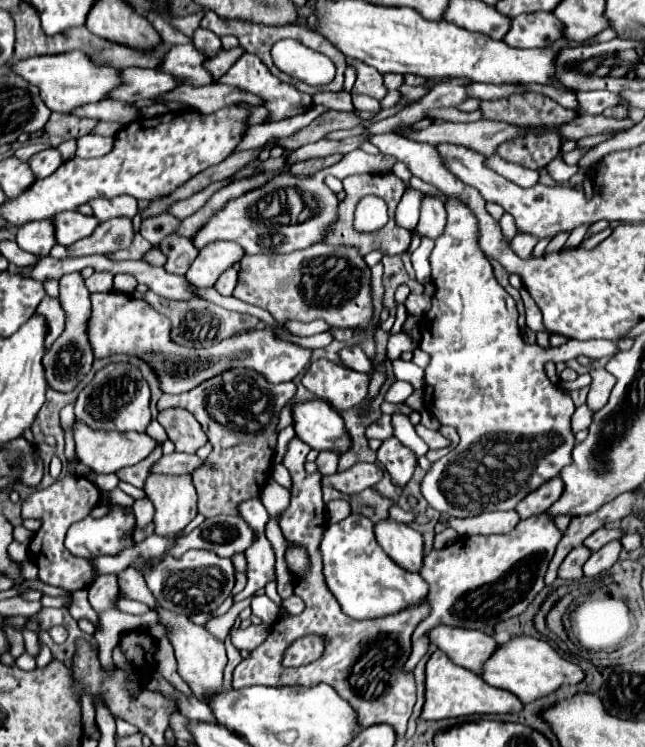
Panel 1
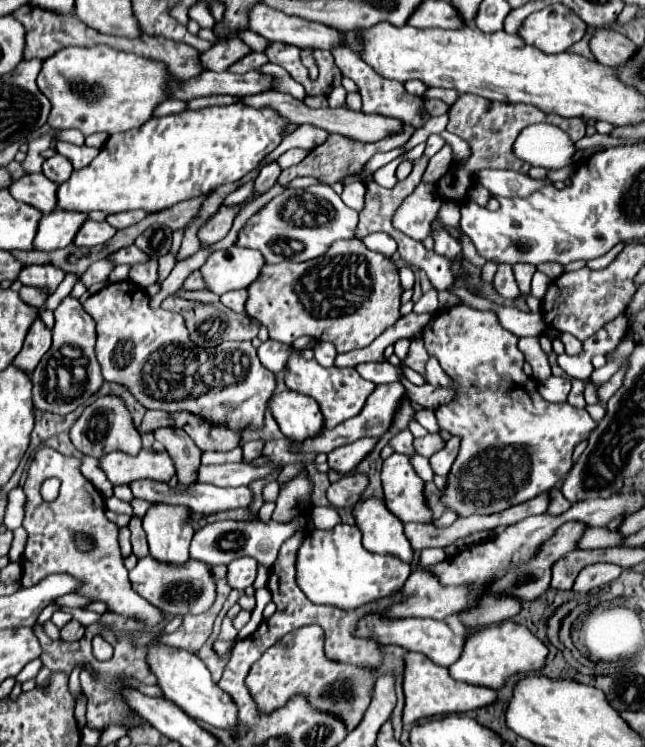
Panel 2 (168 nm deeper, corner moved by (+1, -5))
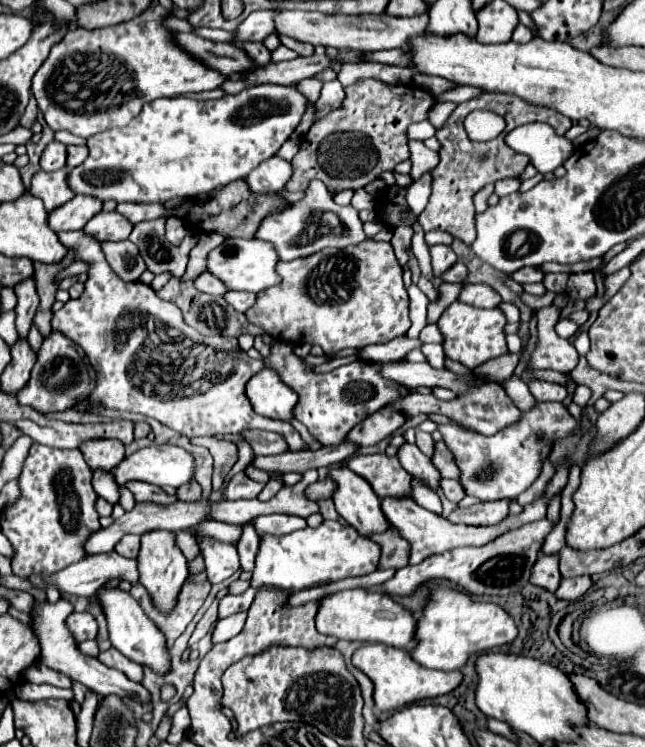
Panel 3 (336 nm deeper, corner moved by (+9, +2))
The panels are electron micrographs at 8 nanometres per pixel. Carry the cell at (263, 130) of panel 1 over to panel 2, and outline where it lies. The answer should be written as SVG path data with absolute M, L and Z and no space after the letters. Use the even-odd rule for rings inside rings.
M342 86L334 88L334 90L328 94L328 104L330 104L330 108L340 108L340 106L344 104L344 100L346 100L346 90L344 90Z

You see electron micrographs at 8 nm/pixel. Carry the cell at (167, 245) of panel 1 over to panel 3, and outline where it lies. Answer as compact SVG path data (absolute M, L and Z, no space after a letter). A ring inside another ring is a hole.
M204 271L202 275L198 275L198 277L194 279L194 287L196 287L198 291L210 293L210 295L222 295L222 293L228 291L226 285L224 285L220 279L216 279L212 273L208 273L208 271Z

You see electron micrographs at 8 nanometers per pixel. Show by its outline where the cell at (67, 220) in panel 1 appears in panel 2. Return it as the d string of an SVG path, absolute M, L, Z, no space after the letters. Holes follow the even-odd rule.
M88 220L82 230L76 234L76 240L74 244L76 246L100 246L100 244L106 244L118 230L114 226L110 226L108 222L94 222L94 220Z

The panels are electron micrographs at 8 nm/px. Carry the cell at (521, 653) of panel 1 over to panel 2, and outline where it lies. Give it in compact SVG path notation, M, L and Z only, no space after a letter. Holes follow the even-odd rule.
M504 620L494 626L476 628L472 634L466 636L464 648L460 658L448 666L448 672L458 682L478 684L486 688L500 688L504 686L506 678L516 672L536 672L544 666L548 656L548 648L522 624L512 620Z

